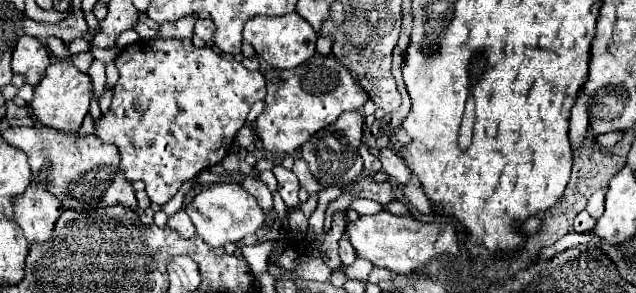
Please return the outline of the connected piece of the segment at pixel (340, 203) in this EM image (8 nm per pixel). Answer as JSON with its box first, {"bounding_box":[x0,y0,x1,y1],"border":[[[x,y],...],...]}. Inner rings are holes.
{"bounding_box":[324,194,356,232],"border":[[[343,194],[336,200],[329,203],[325,212],[324,232],[331,228],[333,213],[338,211],[346,211],[349,207],[349,204],[354,199],[356,199],[356,197],[352,196],[351,194]]]}

